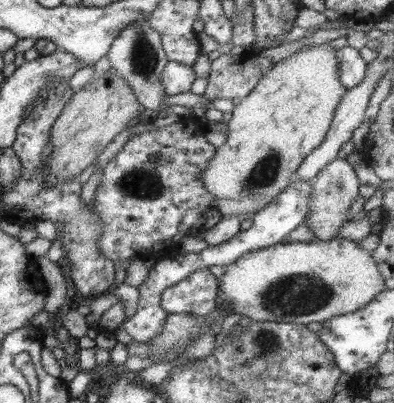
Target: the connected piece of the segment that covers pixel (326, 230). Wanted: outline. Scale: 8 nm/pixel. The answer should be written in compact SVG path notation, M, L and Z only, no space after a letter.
M337 157L328 162L311 183L313 190L309 201L310 217L305 222L313 229L317 239L328 241L338 236L339 226L346 225L351 203L358 194L361 194L360 180L354 171L354 166L349 164L347 159Z

